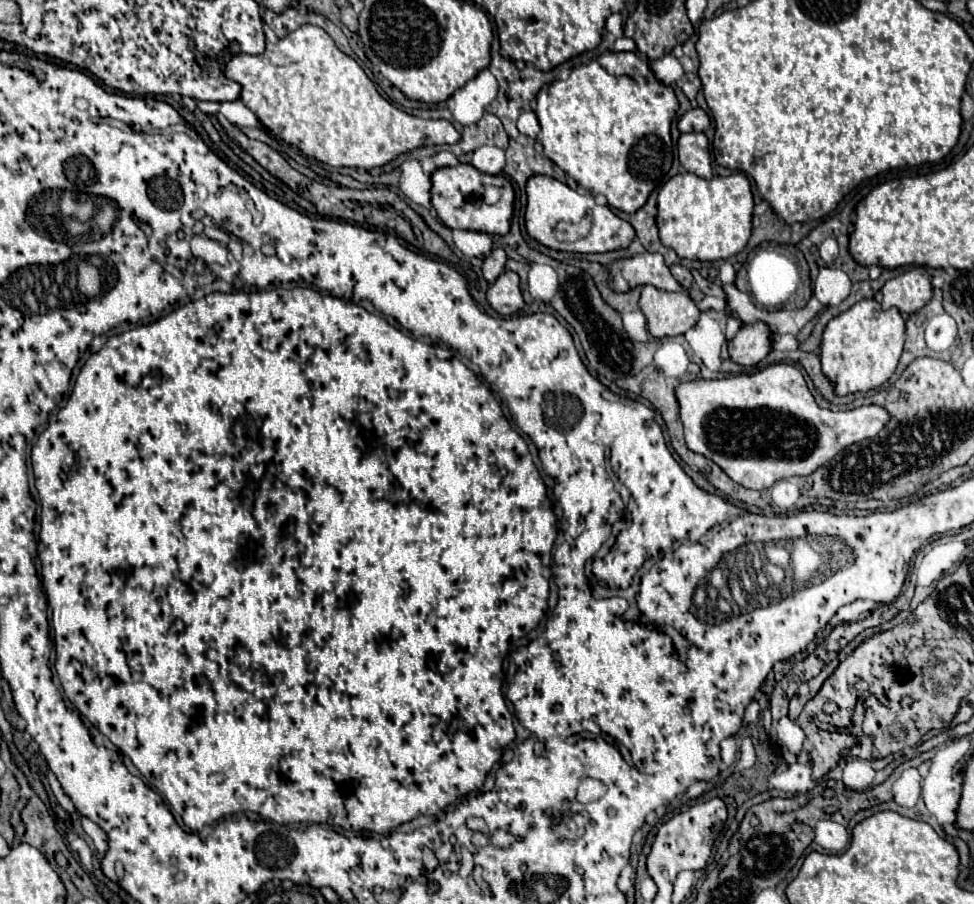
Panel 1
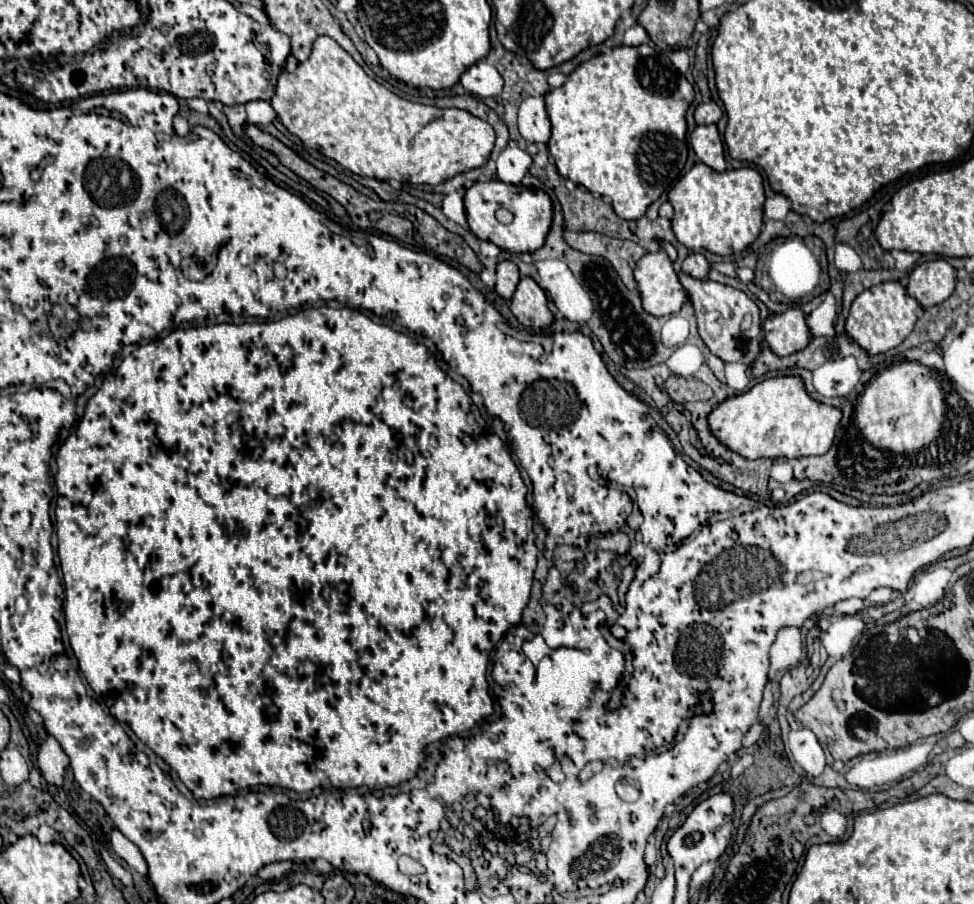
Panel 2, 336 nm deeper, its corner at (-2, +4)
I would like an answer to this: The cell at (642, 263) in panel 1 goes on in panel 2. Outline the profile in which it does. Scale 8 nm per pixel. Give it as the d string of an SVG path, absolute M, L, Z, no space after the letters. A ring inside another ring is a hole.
M683 271L679 273L679 281L689 293L689 299L695 307L699 335L705 341L705 345L711 349L711 353L723 359L725 363L751 365L759 355L759 343L761 343L759 307L743 291L737 291L729 285L721 285L709 279L695 279L691 275L685 275ZM747 315L751 317L751 327L743 327L743 333L741 333L741 321Z

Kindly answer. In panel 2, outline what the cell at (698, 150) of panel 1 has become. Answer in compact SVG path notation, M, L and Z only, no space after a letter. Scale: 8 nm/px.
M715 125L695 127L691 133L691 145L695 155L715 171L725 171L725 153L719 131Z

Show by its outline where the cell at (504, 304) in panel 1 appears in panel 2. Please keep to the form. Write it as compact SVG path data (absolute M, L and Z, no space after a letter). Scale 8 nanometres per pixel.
M523 277L519 281L509 309L521 325L531 329L545 329L553 321L551 311L547 309L545 291L531 277Z

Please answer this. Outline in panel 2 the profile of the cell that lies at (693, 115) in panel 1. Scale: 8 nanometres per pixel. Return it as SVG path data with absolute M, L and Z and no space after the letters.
M709 101L709 103L701 103L695 109L695 123L697 125L709 125L709 123L717 123L721 119L721 109L717 103Z

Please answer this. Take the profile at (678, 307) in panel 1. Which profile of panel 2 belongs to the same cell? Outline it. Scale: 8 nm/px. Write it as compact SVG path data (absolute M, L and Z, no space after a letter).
M665 251L647 253L637 261L635 281L643 299L645 311L657 317L679 313L687 301L687 293L673 271Z

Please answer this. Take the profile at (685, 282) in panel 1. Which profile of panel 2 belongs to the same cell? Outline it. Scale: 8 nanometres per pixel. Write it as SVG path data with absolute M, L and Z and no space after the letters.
M691 253L685 261L683 261L683 273L695 277L695 279L705 279L707 271L709 271L709 263L701 253Z

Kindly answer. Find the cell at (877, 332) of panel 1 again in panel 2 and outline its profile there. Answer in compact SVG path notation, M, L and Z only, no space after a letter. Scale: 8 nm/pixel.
M897 281L879 283L857 295L857 299L849 309L845 331L869 357L875 357L901 345L903 339L913 331L919 313L921 313L921 305L905 293L905 287L901 283Z

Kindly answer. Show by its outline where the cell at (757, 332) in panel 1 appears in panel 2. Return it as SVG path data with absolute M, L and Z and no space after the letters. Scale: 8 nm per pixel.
M787 309L785 313L771 315L769 319L765 319L763 335L769 349L777 357L801 351L811 339L805 323L805 313L801 309Z

